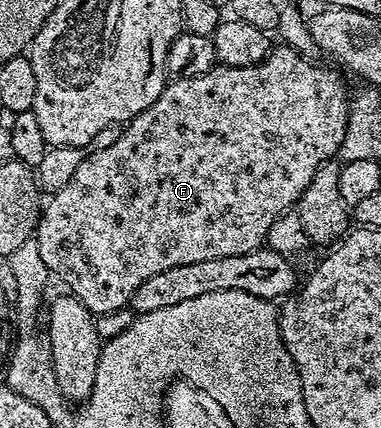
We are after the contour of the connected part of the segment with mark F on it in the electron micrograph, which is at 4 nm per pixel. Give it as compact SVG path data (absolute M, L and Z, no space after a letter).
M276 45L269 50L266 58L254 65L217 65L198 77L173 78L162 89L158 101L154 101L150 109L134 116L113 143L92 149L97 151L89 150L89 155L73 169L72 176L57 189L56 196L49 203L47 200L43 204L40 222L36 224L34 232L38 241L38 253L42 253L43 270L53 271L68 286L65 288L80 299L82 305L86 305L86 309L95 317L125 310L131 304L134 289L138 289L142 281L150 281L150 277L162 273L162 269L174 269L178 265L190 265L194 261L211 261L214 257L238 257L242 253L259 251L265 246L270 225L274 225L280 215L295 208L306 185L310 185L314 178L314 173L318 173L325 161L336 159L340 154L348 125L350 91L344 88L345 76L339 70L336 71L319 67L316 61L307 55L299 55L294 49Z

